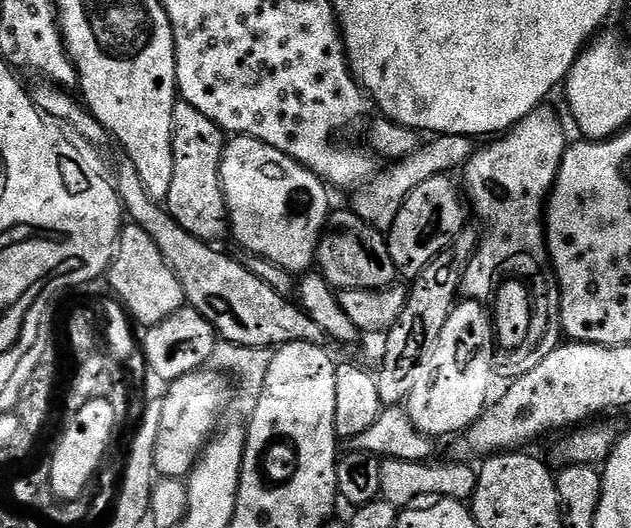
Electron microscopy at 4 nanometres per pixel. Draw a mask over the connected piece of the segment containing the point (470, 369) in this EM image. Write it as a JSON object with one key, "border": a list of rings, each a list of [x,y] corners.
{"border":[[[462,300],[455,305],[454,311],[448,316],[448,324],[444,324],[444,332],[440,332],[436,360],[427,363],[424,372],[417,378],[417,385],[413,387],[411,394],[404,401],[408,416],[412,416],[412,424],[416,424],[416,428],[427,434],[429,438],[443,440],[442,438],[448,437],[449,434],[461,435],[469,430],[470,425],[478,421],[488,409],[488,403],[491,401],[490,385],[494,382],[493,352],[482,350],[471,358],[461,358],[458,355],[458,342],[491,341],[492,318],[487,311],[485,314],[482,310],[485,310],[483,303],[473,300]]]}

